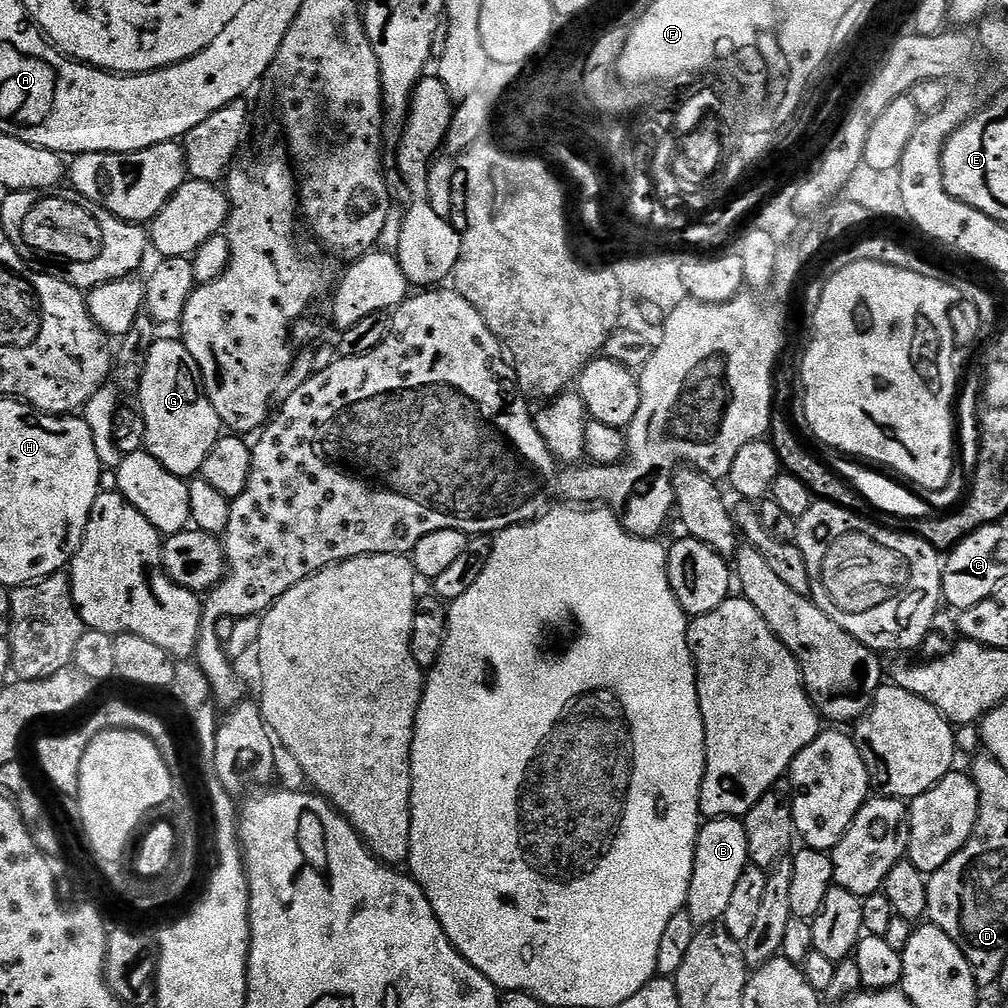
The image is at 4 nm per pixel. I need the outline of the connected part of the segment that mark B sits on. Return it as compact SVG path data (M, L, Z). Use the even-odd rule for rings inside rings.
M734 816L712 818L701 827L696 839L694 866L690 878L686 910L698 926L716 926L726 914L726 906L734 895L734 885L742 878L742 870L750 866L748 843L743 819Z

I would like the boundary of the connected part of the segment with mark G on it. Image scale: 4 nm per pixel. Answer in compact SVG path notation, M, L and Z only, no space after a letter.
M157 339L145 358L138 409L145 424L143 447L175 476L195 477L222 435L220 419L203 387L198 362L186 350L183 339Z

